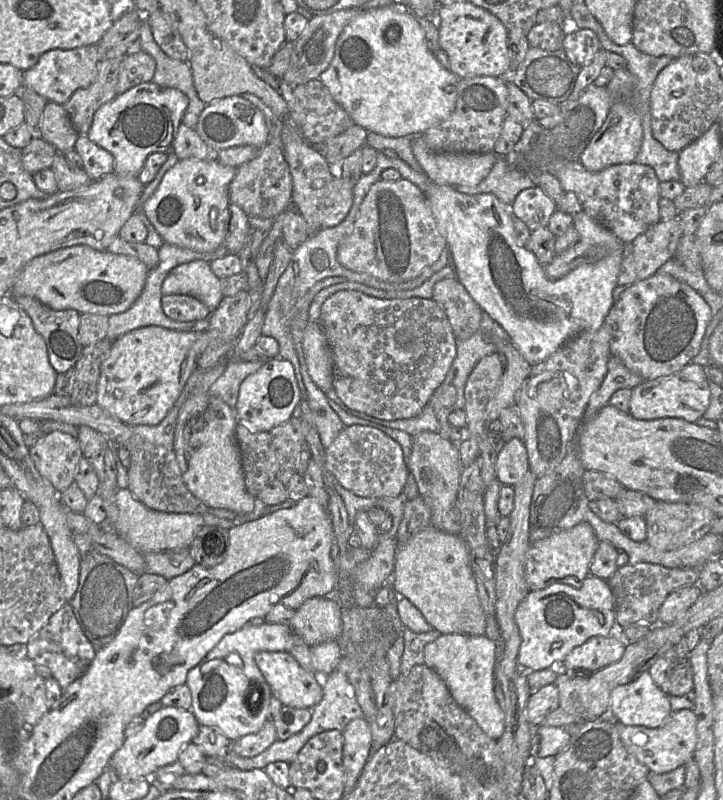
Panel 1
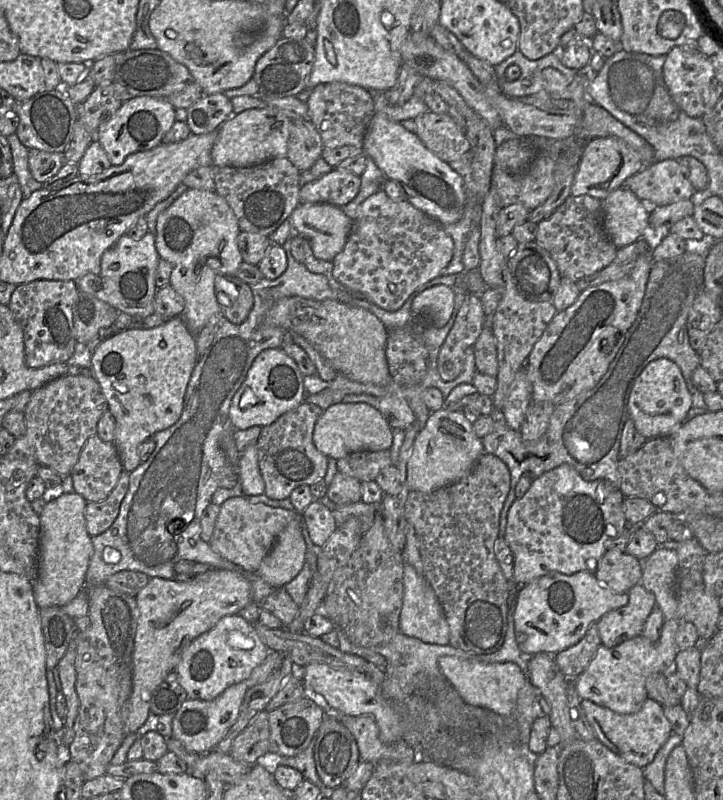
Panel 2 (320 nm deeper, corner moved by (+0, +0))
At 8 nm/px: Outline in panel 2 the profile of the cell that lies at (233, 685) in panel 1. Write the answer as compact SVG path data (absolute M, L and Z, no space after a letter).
M238 614L228 615L189 644L175 672L188 699L211 701L231 685L248 679L252 671L266 659L268 652L252 623Z

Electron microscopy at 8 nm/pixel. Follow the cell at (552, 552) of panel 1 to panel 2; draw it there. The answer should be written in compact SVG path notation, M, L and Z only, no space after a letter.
M562 464L533 479L528 491L516 499L508 511L504 539L513 554L512 582L525 585L549 573L571 575L587 572L595 576L599 560L609 550L610 544L627 528L624 500L618 487L605 480L585 481L568 464Z

